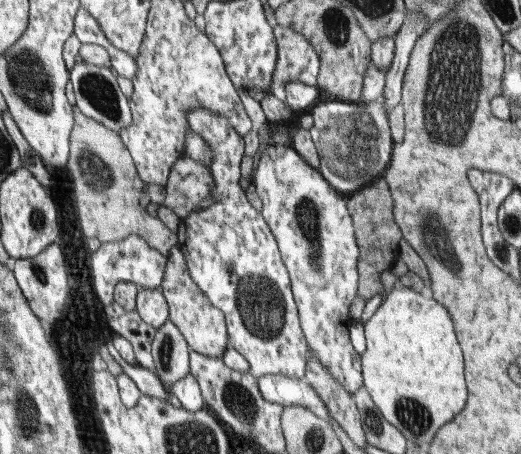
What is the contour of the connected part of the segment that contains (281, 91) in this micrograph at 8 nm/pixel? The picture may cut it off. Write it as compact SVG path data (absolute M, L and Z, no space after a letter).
M277 25L274 35L278 42L278 61L271 93L277 99L286 101L286 85L290 81L300 81L309 86L318 85L320 59L303 34Z

